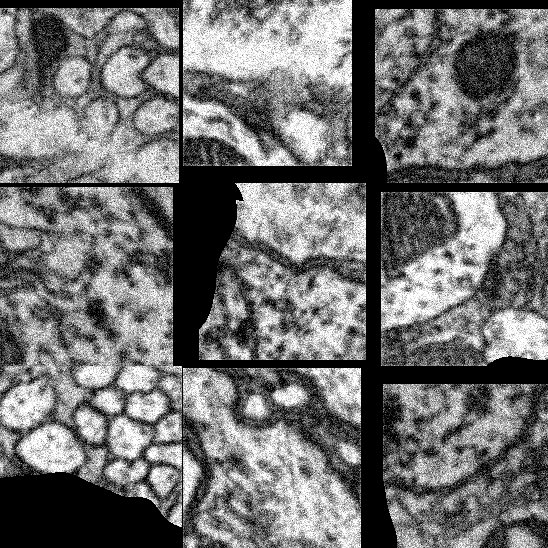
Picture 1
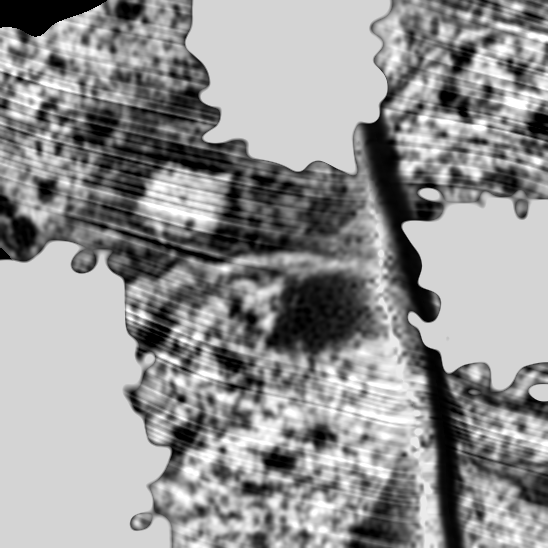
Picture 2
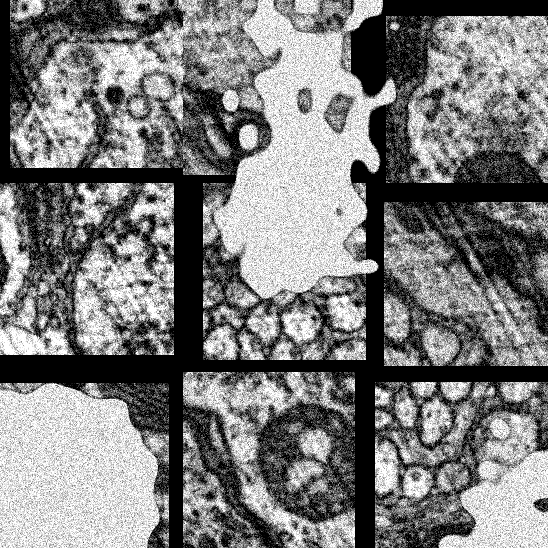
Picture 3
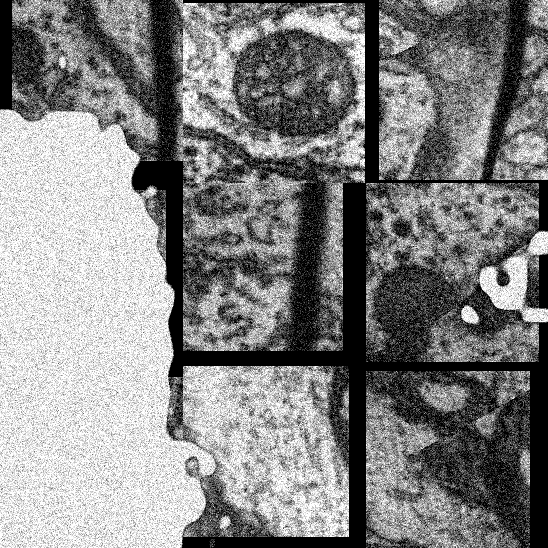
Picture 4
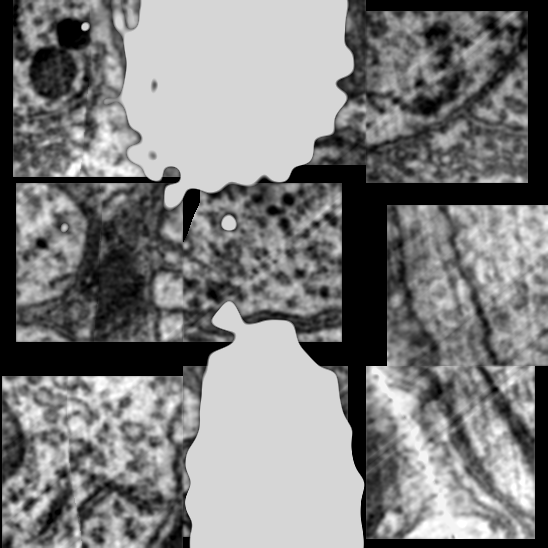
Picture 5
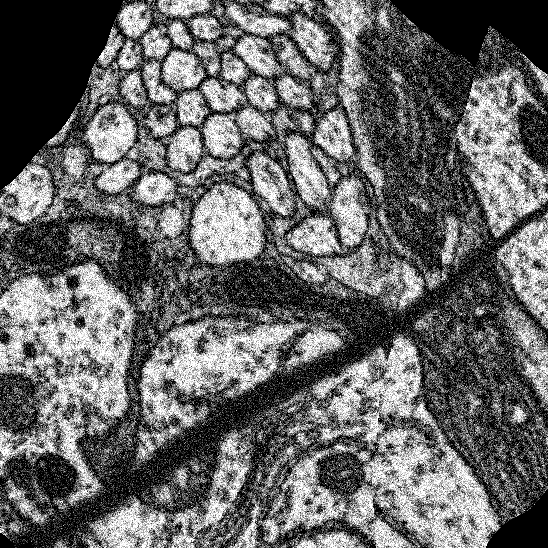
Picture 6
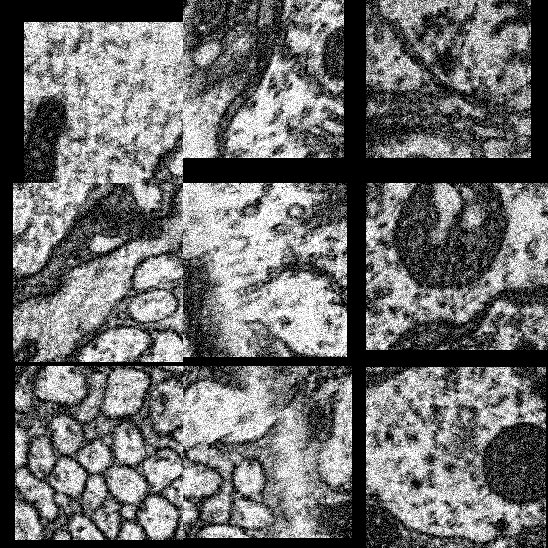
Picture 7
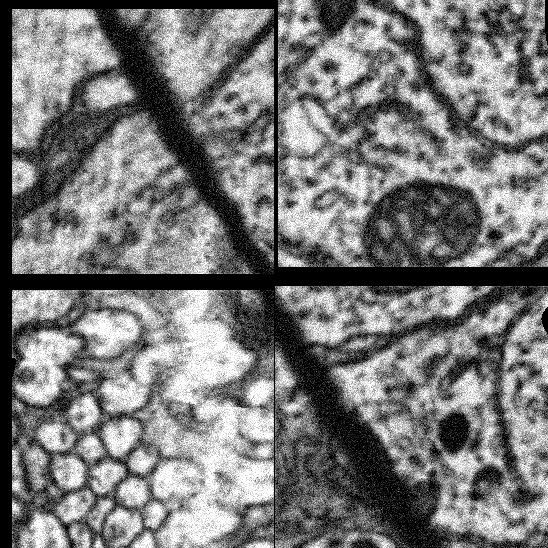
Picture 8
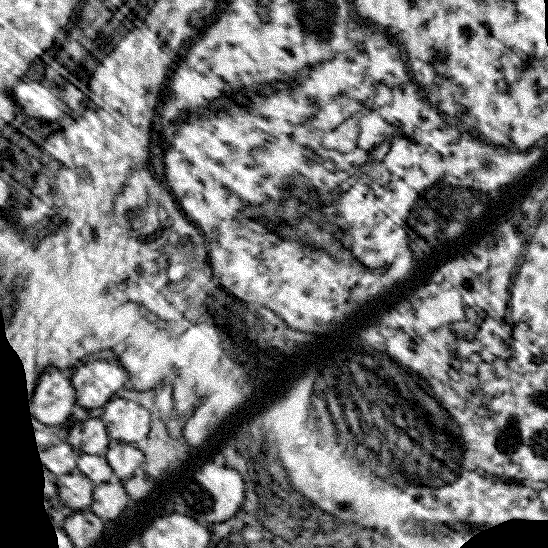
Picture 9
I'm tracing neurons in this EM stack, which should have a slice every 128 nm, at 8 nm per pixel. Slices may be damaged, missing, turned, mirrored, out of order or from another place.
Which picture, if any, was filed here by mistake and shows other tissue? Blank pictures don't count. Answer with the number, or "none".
2

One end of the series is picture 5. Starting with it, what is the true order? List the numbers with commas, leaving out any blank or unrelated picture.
5, 6, 7, 3, 4, 1, 8, 9

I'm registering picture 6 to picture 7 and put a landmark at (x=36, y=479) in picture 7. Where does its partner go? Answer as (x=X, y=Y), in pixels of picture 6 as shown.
(x=285, y=32)

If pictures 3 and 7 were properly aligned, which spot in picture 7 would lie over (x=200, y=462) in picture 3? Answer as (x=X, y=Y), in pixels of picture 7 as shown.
(x=425, y=341)

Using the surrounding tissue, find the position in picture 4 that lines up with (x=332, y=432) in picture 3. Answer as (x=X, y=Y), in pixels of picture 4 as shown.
(x=320, y=68)

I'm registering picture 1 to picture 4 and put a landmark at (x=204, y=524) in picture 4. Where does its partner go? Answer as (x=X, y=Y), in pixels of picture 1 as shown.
(x=291, y=438)

